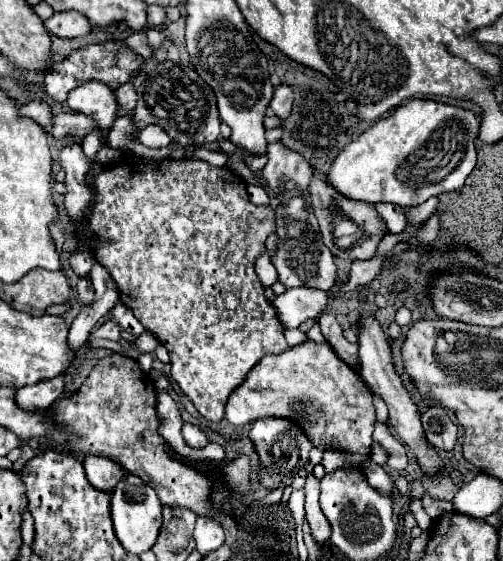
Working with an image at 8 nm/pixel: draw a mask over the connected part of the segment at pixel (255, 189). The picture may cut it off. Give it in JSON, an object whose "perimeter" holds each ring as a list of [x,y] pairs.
{"perimeter":[[[250,184],[248,186],[248,194],[250,194],[250,202],[252,204],[270,204],[270,198],[268,198],[268,194],[266,194],[266,190],[262,188],[262,186],[256,186],[256,184]]]}

